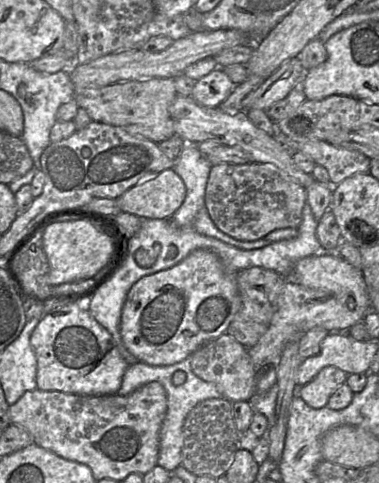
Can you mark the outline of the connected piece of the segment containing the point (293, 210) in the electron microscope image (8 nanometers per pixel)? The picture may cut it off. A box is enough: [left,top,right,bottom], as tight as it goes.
[205,164,306,241]

